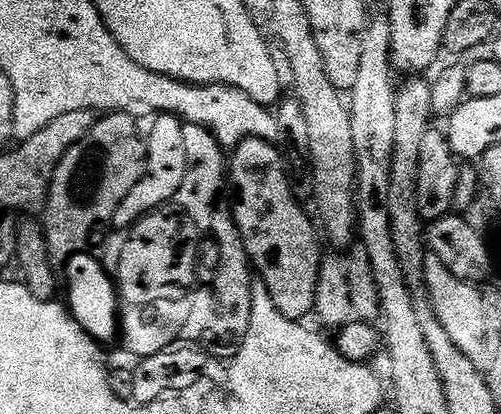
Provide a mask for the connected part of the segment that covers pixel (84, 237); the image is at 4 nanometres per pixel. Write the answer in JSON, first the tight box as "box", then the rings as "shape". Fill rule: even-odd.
{"box":[44,112,147,266],"shape":[[[112,112],[103,115],[101,118],[95,119],[92,130],[88,130],[88,134],[84,134],[84,138],[80,138],[80,142],[76,142],[69,150],[64,154],[64,158],[58,162],[57,168],[54,169],[54,177],[50,179],[50,196],[46,200],[46,206],[44,209],[44,229],[47,240],[47,250],[50,255],[50,260],[53,265],[57,266],[63,257],[67,256],[67,253],[73,251],[80,251],[85,245],[91,243],[95,239],[94,231],[97,230],[101,224],[109,225],[116,214],[117,207],[124,202],[125,198],[129,196],[133,188],[141,181],[142,176],[146,170],[146,145],[147,141],[144,139],[143,133],[138,133],[138,124],[133,120],[133,115],[130,112]]]}

